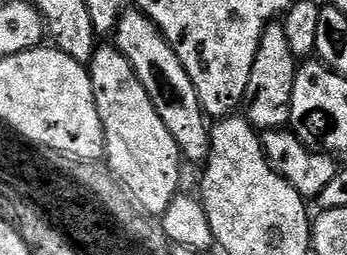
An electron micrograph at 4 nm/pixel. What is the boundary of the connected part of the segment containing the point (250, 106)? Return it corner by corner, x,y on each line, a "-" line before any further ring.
279,21
268,23
262,32
258,52
254,56
254,68
250,68
250,84
244,93
242,103
243,117
248,119
257,131
279,130
289,125
292,117
292,97
294,80
298,69
298,60
290,52
290,43

